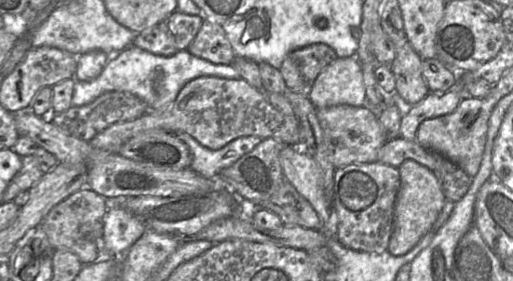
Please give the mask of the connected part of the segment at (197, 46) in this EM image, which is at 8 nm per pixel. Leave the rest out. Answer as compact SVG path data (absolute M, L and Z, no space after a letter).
M203 19L200 29L187 50L194 56L214 64L232 64L235 54L223 28Z

